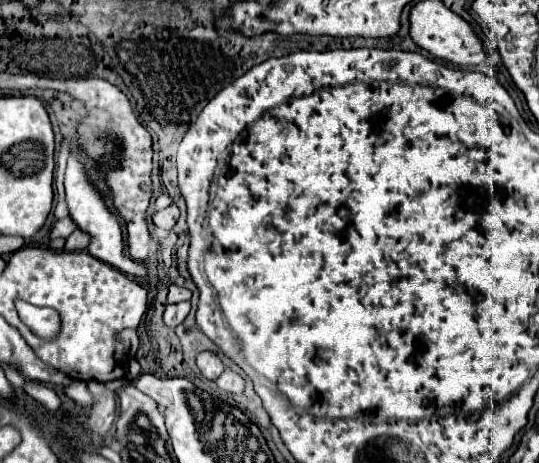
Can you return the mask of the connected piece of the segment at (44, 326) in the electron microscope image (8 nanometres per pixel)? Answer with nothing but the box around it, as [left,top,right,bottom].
[16,300,60,338]

